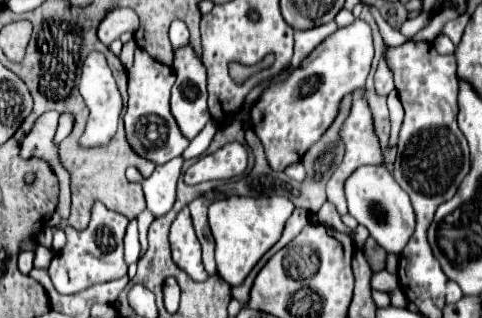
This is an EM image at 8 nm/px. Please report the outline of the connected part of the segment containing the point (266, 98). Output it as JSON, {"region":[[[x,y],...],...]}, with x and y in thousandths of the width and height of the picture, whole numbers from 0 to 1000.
{"region":[[[741,60],[724,85],[707,85],[662,135],[591,255],[558,267],[521,336],[521,387],[529,425],[550,462],[554,506],[566,538],[591,538],[600,519],[654,456],[683,406],[703,355],[703,324],[716,299],[749,280],[770,217],[774,123],[770,85]]]}

